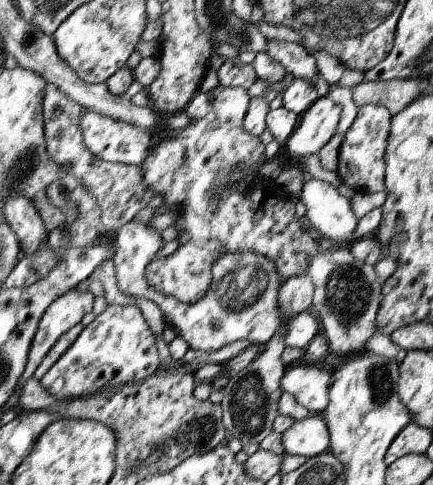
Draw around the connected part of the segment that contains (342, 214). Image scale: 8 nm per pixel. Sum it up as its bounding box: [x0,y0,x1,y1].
[300,180,358,249]

